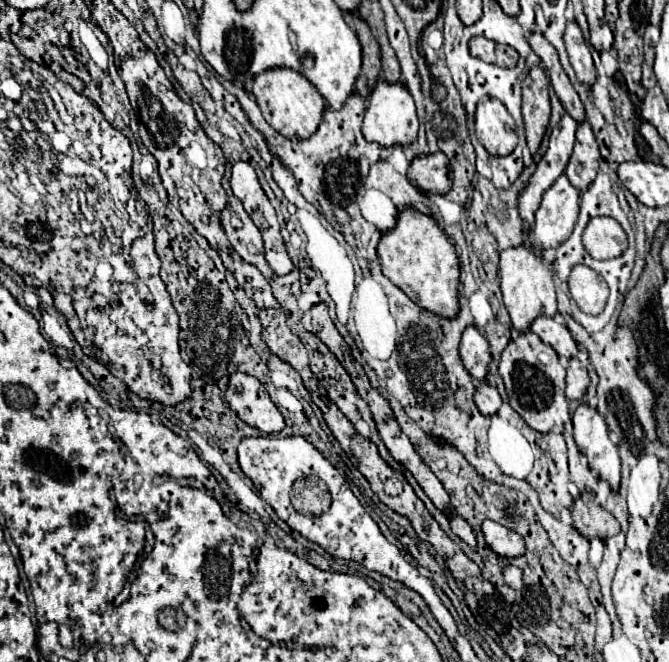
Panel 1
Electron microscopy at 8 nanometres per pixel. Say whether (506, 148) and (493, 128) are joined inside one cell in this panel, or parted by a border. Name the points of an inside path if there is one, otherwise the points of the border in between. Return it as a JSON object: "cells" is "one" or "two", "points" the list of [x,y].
{"cells":"one","points":[[501,136]]}

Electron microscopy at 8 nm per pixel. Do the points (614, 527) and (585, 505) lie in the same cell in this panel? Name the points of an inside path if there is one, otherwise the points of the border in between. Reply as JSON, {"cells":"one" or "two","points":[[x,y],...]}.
{"cells":"one","points":[[594,524]]}

